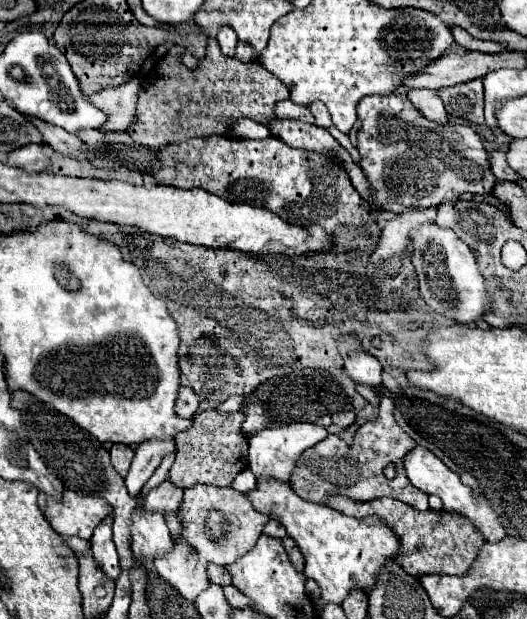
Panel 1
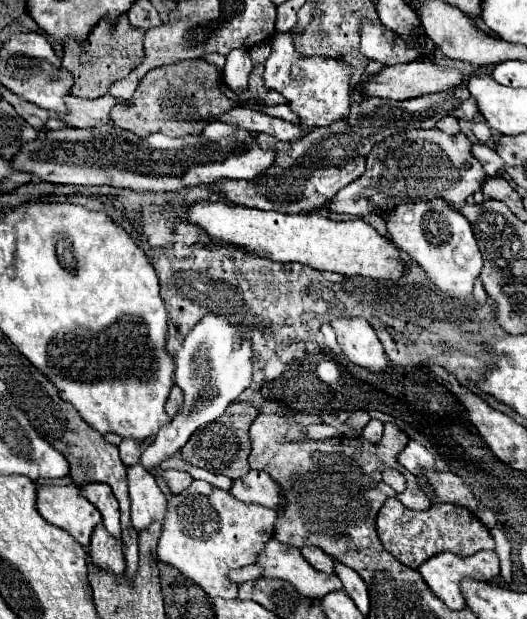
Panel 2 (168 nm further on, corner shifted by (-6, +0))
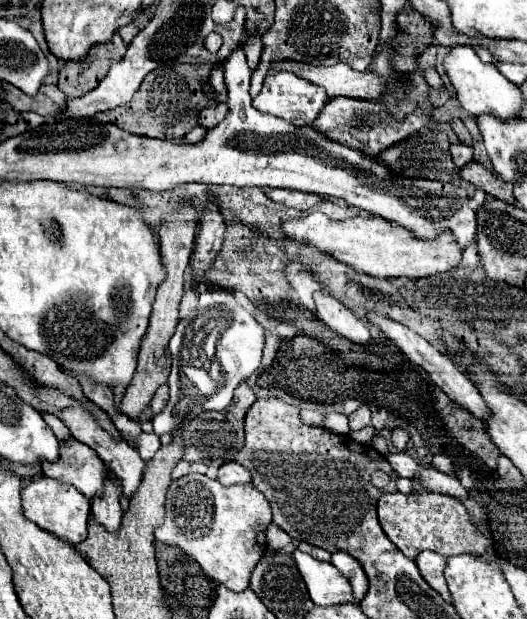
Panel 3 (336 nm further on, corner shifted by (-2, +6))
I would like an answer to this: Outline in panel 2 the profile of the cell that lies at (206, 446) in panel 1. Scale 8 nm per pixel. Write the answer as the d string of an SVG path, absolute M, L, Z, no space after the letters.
M244 402L230 404L218 420L214 420L214 422L210 422L210 426L204 426L202 430L194 432L194 438L190 438L190 442L182 448L182 458L188 464L204 468L212 474L224 474L232 480L242 478L250 470L250 466L248 466L248 454L250 454L248 428L256 416L258 416L258 410L250 404L244 404Z

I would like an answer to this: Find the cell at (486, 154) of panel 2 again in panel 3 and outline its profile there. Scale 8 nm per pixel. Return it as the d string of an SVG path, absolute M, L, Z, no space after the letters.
M454 144L454 146L450 146L450 156L454 160L454 166L462 168L468 162L474 160L474 150L472 148L464 148L464 144Z

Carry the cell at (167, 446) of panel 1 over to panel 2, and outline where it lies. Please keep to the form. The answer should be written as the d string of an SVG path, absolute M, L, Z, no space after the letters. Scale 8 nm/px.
M204 316L184 338L182 348L174 354L174 360L176 384L184 390L184 404L178 416L174 416L170 424L162 426L154 442L142 452L140 466L148 472L156 472L164 460L180 452L194 434L194 430L222 416L224 410L250 386L252 380L250 334L242 336L242 332L238 332L222 316Z

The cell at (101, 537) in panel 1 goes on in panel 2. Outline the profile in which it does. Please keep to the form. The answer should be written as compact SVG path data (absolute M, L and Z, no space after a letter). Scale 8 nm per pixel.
M90 484L82 486L82 494L100 510L104 518L104 528L112 538L120 538L120 512L118 512L118 500L114 498L112 490L106 484Z

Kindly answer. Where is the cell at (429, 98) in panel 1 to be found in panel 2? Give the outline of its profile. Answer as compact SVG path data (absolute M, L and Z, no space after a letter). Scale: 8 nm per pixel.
M444 116L442 120L436 122L436 128L446 132L446 134L458 134L460 132L460 126L458 126L458 120L454 116Z

